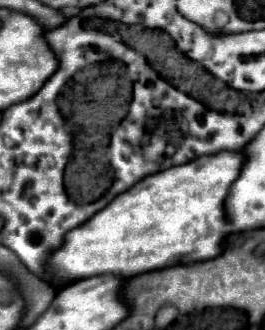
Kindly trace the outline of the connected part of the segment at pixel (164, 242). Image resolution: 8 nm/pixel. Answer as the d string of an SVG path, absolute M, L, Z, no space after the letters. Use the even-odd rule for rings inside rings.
M217 152L187 164L151 174L117 196L87 224L71 230L63 246L49 258L49 272L57 280L75 282L107 272L133 278L171 264L211 260L223 252L231 226L225 214L225 196L237 180L245 154Z

